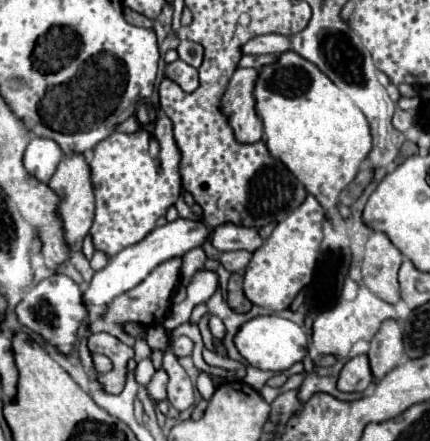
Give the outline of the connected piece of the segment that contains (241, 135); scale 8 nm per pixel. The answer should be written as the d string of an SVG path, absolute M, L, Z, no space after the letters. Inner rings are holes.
M238 68L228 84L226 94L222 96L222 112L228 114L236 140L244 144L262 140L262 120L254 100L256 78L256 68Z

